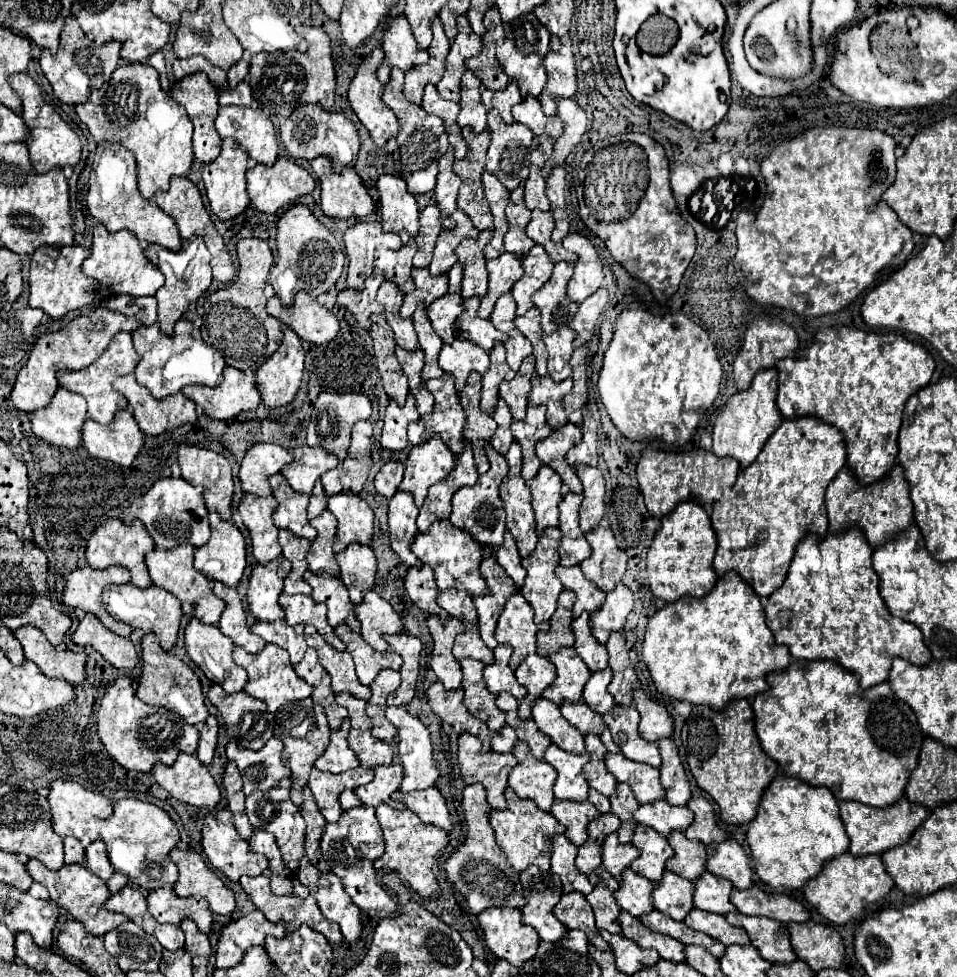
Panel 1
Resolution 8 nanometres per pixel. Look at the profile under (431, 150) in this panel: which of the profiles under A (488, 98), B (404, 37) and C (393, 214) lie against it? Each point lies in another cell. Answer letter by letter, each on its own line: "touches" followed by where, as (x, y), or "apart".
A: apart
B: touches (391, 71)
C: touches (406, 185)

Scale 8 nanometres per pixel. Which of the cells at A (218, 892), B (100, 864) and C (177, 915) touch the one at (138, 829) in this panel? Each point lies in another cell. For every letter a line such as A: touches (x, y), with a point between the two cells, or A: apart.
A: touches (175, 864)
B: touches (107, 855)
C: touches (161, 887)

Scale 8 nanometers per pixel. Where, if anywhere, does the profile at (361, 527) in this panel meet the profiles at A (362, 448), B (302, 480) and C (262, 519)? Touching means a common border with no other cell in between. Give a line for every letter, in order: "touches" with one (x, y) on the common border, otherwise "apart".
A: touches (342, 492)
B: apart
C: apart

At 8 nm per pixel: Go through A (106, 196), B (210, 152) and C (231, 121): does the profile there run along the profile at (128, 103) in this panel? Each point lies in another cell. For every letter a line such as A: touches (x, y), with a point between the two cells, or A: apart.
A: touches (136, 166)
B: touches (189, 118)
C: apart

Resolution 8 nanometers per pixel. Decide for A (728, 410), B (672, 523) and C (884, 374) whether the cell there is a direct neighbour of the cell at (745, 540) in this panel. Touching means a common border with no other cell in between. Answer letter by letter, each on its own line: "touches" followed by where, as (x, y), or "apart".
A: touches (763, 445)
B: touches (717, 543)
C: touches (825, 422)

